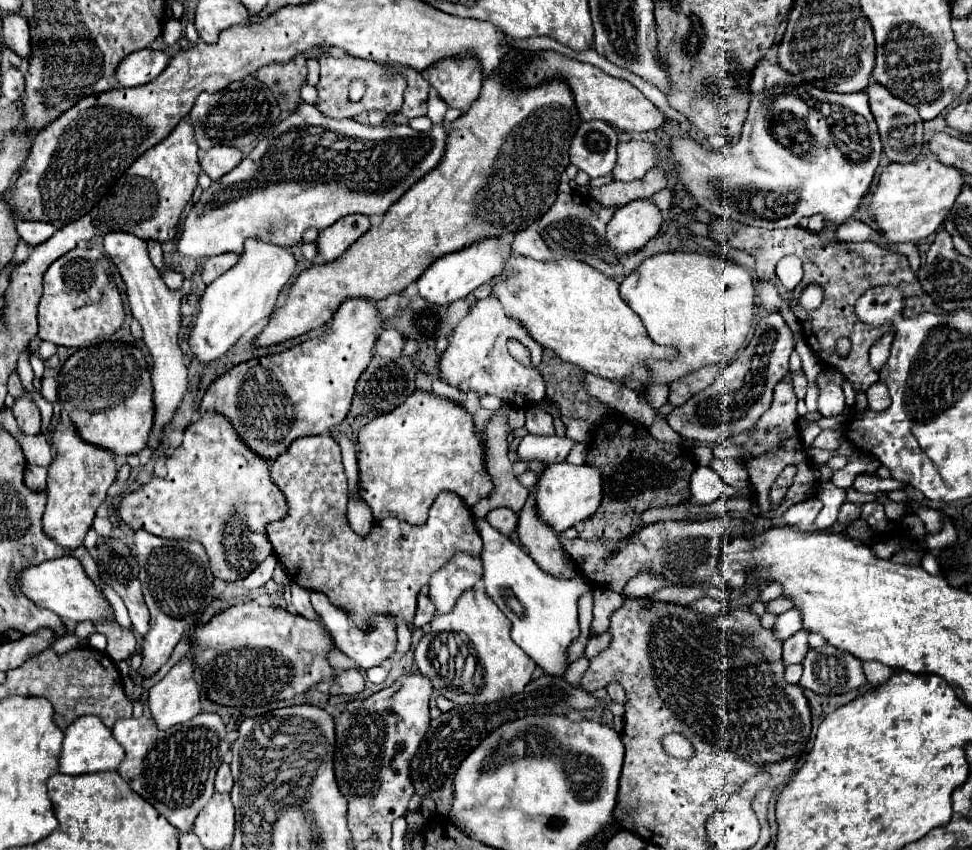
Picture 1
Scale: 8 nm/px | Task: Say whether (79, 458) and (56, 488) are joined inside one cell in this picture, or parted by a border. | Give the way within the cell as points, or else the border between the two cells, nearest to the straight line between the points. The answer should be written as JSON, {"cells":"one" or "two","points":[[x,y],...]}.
{"cells":"one","points":[[75,487],[57,490]]}

